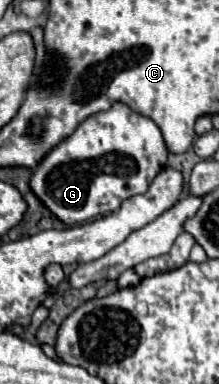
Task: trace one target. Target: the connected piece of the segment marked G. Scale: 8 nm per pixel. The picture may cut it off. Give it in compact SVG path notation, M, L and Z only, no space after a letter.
M115 102L109 110L97 112L83 120L77 130L61 140L33 168L29 186L45 208L67 226L117 212L123 198L145 194L153 178L165 168L169 150L159 126L131 110L123 102Z

